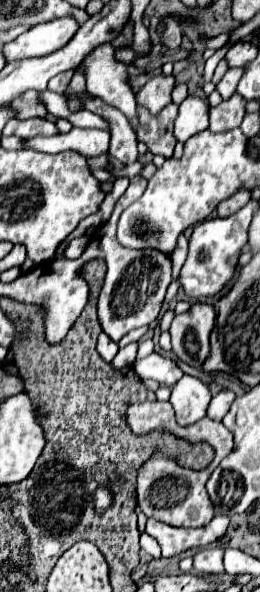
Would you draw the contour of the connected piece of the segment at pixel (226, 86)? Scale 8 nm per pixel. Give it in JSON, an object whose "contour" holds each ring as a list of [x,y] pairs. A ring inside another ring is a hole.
{"contour":[[[234,68],[234,70],[228,70],[228,72],[224,74],[224,78],[220,80],[220,84],[216,86],[216,90],[220,92],[220,96],[222,96],[224,100],[228,100],[228,98],[236,92],[236,86],[238,86],[240,78],[242,78],[242,68]]]}

